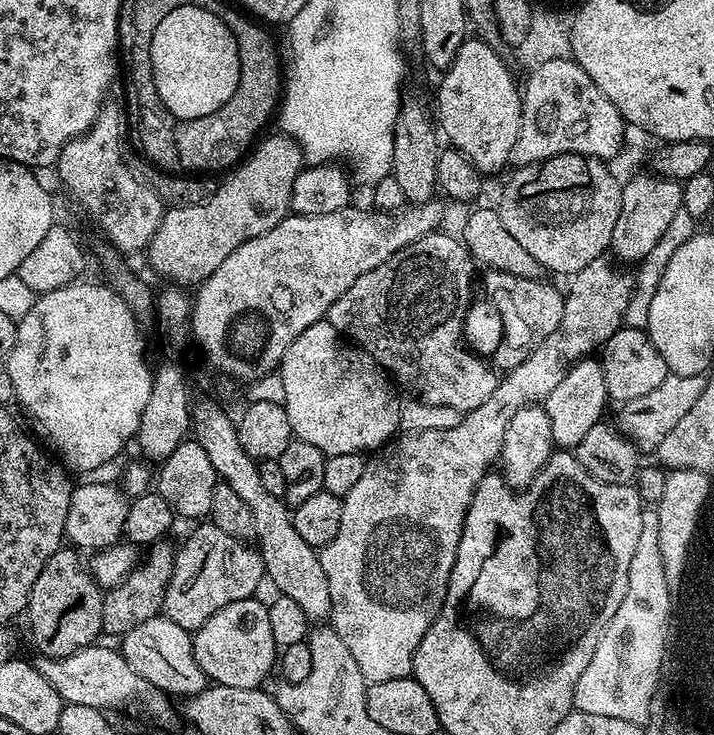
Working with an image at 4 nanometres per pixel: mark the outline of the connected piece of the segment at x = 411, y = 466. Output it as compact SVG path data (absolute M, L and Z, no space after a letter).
M608 258L590 262L590 266L582 266L582 270L578 270L575 276L567 281L568 288L566 287L564 292L564 305L562 306L562 322L558 322L558 330L554 330L554 334L550 334L550 338L543 340L521 364L507 369L499 377L494 394L490 394L490 398L486 398L486 402L482 402L482 406L463 413L460 421L455 426L448 427L447 430L409 432L397 435L389 440L383 448L379 449L371 457L373 460L369 459L365 463L362 478L358 478L358 483L350 489L350 494L342 497L344 501L342 506L342 527L338 530L334 542L330 542L326 547L319 549L319 554L322 570L326 574L326 586L330 586L330 627L336 631L338 638L342 638L342 642L346 642L350 654L354 654L354 662L358 662L358 670L362 670L364 679L368 684L390 682L390 678L412 676L414 654L418 650L426 630L431 626L432 620L436 617L441 606L444 605L450 574L454 570L454 558L458 554L458 542L462 538L464 519L468 513L468 507L472 505L472 496L476 492L477 486L482 482L482 478L493 471L494 465L500 459L502 438L506 438L506 426L510 426L510 418L514 418L514 414L518 414L518 410L522 410L526 406L540 404L547 400L550 390L554 390L554 386L558 386L558 382L562 382L562 378L566 378L566 374L578 361L591 357L597 350L603 349L604 343L622 327L626 306L630 302L634 276L631 271L625 270L623 267L620 267L621 269L615 268L615 266L620 267Z

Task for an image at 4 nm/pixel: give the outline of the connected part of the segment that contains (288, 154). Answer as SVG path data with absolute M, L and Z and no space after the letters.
M267 136L247 153L243 162L231 169L229 180L217 183L216 192L209 200L198 206L165 211L146 249L149 266L164 282L172 286L199 286L242 242L274 230L278 222L288 217L294 178L298 178L306 161L291 136Z

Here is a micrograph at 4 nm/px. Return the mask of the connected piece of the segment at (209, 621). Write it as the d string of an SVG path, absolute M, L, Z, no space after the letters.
M260 598L230 602L218 614L210 614L192 637L194 658L212 684L235 688L259 688L278 664L278 649L270 631L268 604Z

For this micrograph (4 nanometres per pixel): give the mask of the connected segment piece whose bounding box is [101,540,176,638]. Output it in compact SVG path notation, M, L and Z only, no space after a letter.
M163 540L151 545L137 568L118 586L105 591L101 631L106 636L108 634L116 636L115 638L122 638L135 626L141 625L142 622L161 613L165 588L169 584L169 578L172 577L176 553L175 547L172 548L168 543L169 541Z

